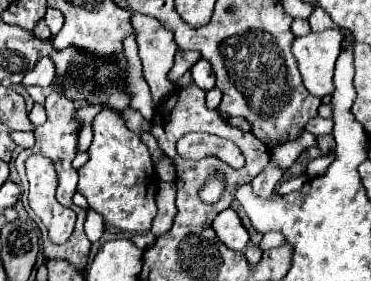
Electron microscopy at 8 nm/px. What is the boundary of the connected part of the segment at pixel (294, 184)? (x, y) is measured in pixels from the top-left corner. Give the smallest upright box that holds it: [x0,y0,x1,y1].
[279,176,307,194]

